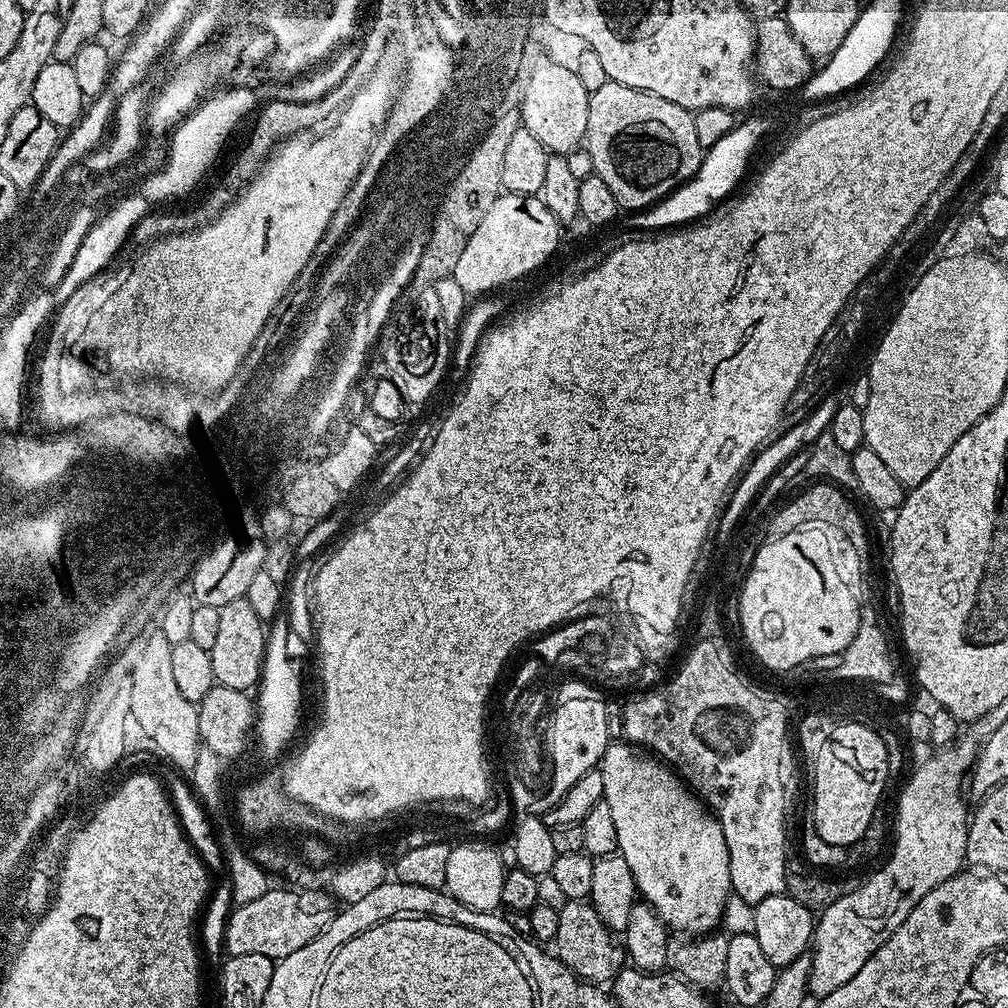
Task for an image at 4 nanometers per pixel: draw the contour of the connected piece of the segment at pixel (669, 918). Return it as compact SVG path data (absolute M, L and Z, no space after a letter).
M627 742L609 743L598 770L602 774L603 800L610 806L614 827L618 830L618 855L626 858L643 903L649 904L673 933L711 933L721 923L732 892L726 838L715 815L669 765Z

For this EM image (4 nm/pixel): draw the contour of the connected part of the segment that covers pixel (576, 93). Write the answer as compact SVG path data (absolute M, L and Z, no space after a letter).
M536 64L531 65L530 71L523 77L524 92L520 96L522 108L520 110L520 122L542 146L552 154L567 154L584 144L586 134L586 118L588 117L588 97L590 93L586 86L582 86L578 74L571 67L564 64Z

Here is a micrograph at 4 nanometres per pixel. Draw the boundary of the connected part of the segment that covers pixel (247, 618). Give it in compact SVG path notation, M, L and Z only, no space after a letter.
M245 598L226 602L218 614L218 634L214 637L214 646L210 652L212 678L217 685L233 690L248 692L260 682L260 671L264 665L264 642L266 624L254 614L250 602Z

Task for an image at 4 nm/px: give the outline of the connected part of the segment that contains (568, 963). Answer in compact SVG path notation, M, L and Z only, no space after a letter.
M566 900L558 911L554 954L575 976L587 980L589 984L607 985L621 967L622 952L617 941L615 944L612 940L615 940L614 933L604 925L602 918L598 918L594 906L588 900Z

